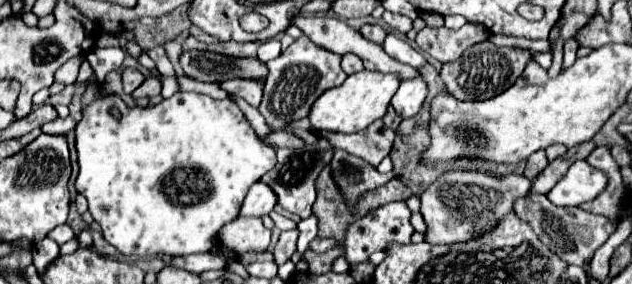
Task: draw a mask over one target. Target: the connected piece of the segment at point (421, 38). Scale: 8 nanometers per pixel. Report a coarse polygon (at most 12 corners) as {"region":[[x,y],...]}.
{"region":[[467,22],[452,31],[426,27],[416,45],[440,63],[456,61],[488,29]]}

